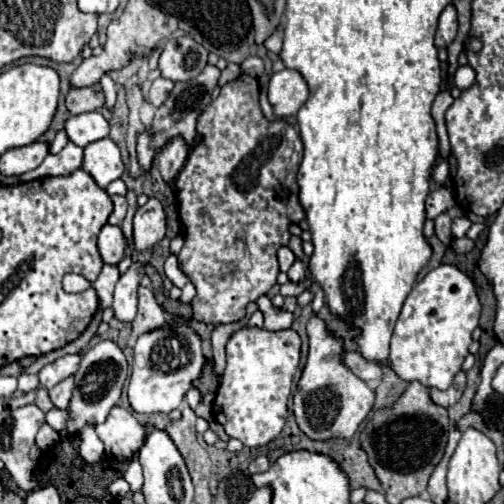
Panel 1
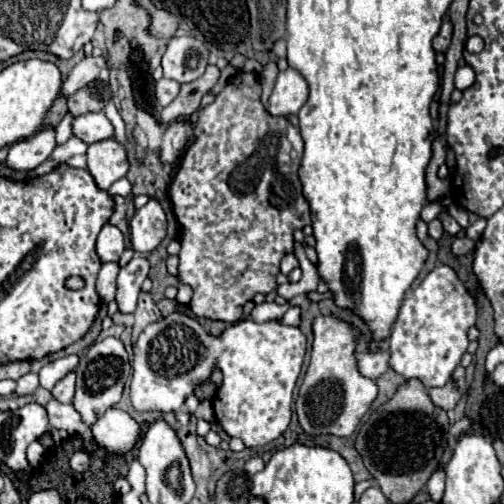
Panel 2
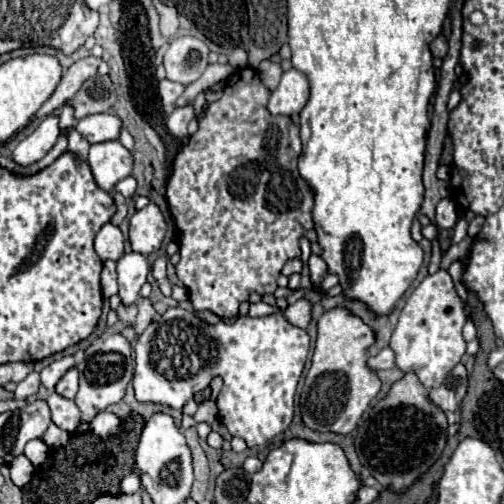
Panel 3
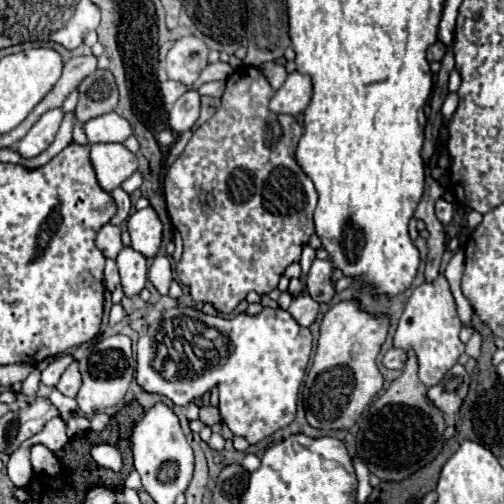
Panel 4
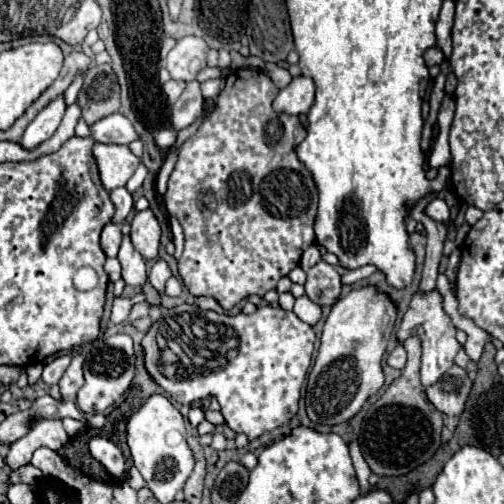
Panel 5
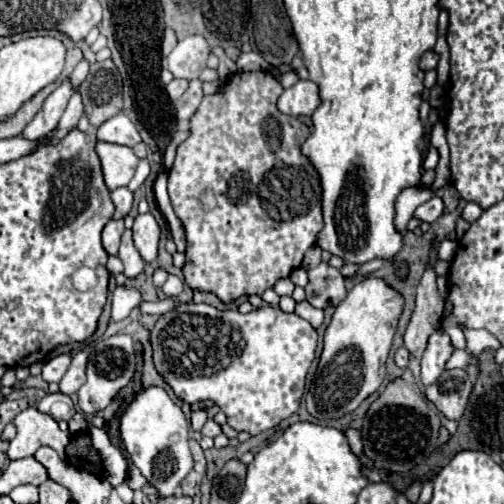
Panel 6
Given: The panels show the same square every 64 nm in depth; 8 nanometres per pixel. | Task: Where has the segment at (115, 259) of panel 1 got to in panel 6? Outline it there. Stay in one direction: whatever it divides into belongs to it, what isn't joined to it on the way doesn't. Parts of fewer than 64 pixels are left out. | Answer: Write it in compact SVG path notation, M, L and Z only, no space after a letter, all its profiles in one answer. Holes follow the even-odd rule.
M110 220L102 230L102 246L110 256L118 254L120 236L124 232L124 220Z

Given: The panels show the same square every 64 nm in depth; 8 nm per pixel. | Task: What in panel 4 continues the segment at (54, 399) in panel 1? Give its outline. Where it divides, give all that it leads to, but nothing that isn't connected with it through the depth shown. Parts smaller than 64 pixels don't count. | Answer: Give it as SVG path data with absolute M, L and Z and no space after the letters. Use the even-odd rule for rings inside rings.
M72 362L66 372L62 374L60 382L56 384L56 388L64 394L64 396L70 396L74 398L76 392L80 390L80 372L78 372L78 362Z

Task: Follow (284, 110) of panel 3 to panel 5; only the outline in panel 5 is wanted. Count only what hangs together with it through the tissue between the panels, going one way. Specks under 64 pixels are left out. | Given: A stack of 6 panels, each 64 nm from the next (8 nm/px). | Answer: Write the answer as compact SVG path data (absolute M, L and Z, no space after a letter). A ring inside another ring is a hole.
M296 76L292 82L278 92L278 96L272 102L272 108L276 112L284 114L306 114L314 100L314 80L306 76Z

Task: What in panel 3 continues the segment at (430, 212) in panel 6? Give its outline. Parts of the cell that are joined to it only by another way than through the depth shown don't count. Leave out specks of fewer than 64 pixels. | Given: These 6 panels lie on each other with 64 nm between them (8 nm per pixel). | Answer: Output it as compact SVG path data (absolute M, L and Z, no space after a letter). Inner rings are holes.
M444 198L436 206L436 224L440 228L454 228L456 224L456 208L450 198Z

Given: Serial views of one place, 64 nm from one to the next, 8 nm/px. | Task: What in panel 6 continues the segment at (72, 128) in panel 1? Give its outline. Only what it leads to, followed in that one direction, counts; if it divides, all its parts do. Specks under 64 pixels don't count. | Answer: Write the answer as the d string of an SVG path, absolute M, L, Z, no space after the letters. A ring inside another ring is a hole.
M116 114L114 118L106 120L96 128L96 136L102 142L112 142L112 144L124 144L124 146L134 146L140 142L140 134L136 126L128 120L126 114Z

